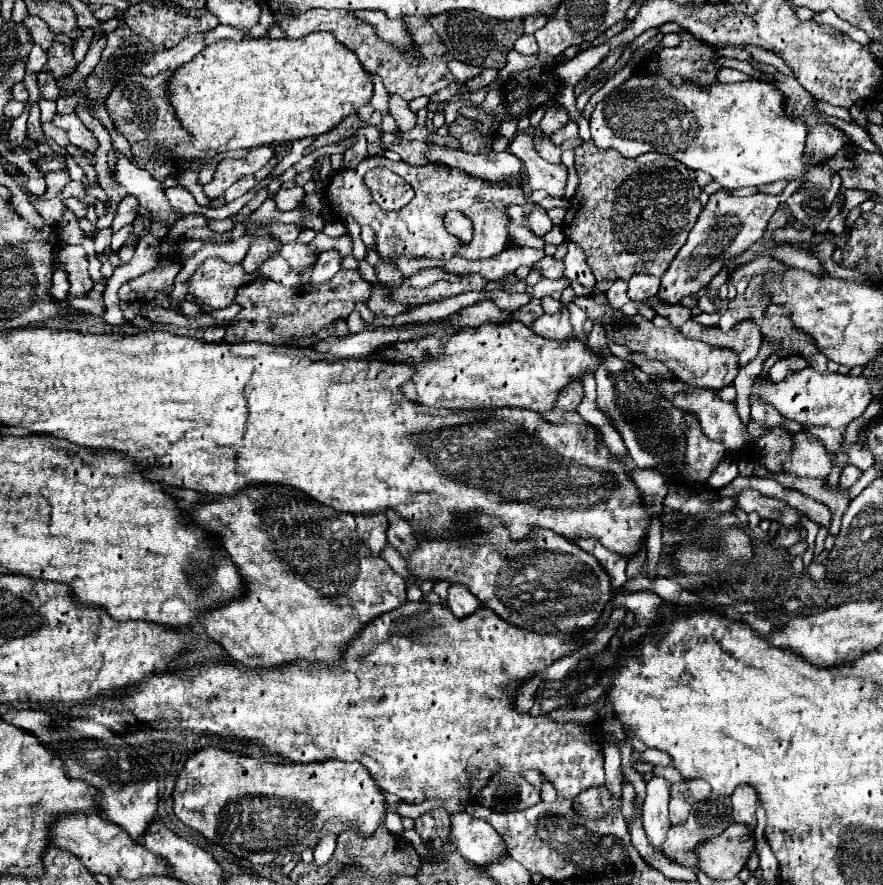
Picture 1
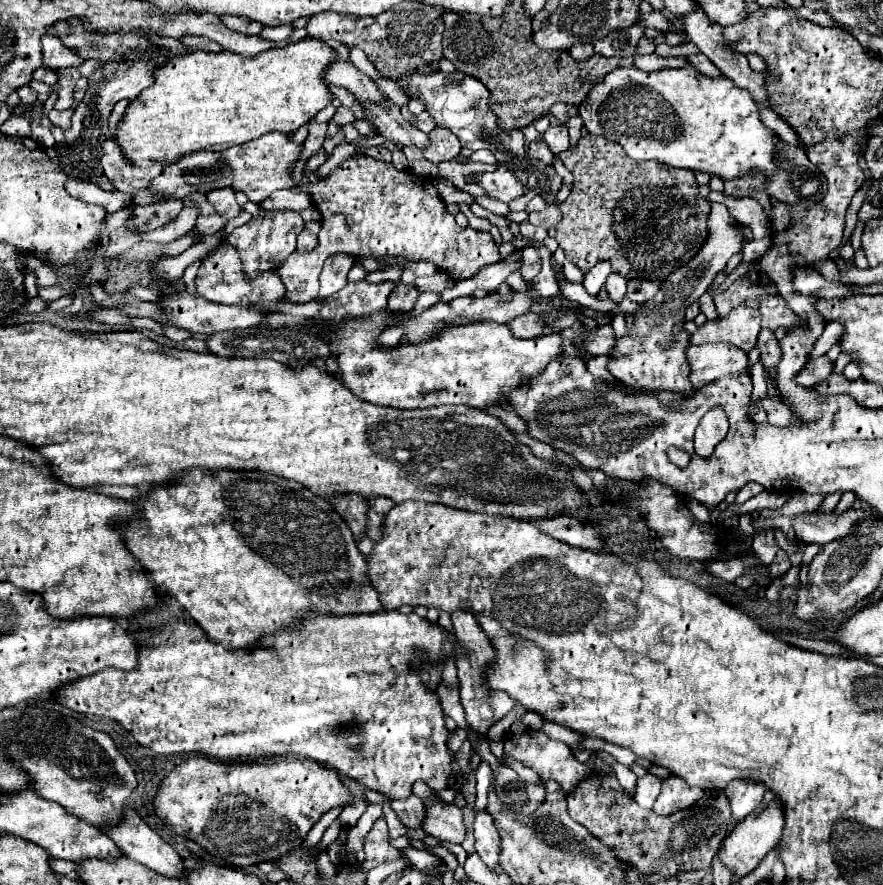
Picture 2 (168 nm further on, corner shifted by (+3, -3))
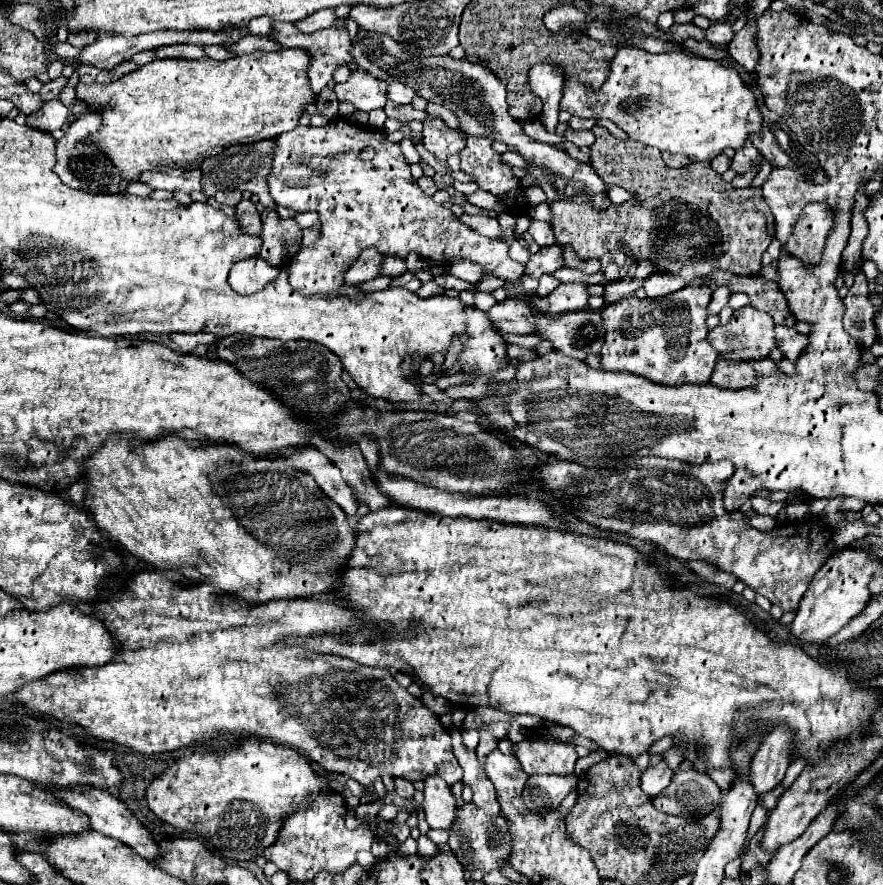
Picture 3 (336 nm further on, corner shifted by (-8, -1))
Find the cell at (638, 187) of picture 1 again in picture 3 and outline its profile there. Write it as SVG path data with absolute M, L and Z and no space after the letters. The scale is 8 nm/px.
M595 126L595 144L591 146L591 168L603 178L605 190L613 186L623 186L631 192L631 200L623 204L611 204L605 210L593 206L593 202L583 202L575 206L555 206L553 210L553 230L557 244L571 244L577 256L585 260L601 260L605 252L623 248L623 252L635 260L649 260L657 272L677 276L685 282L693 282L699 276L709 274L711 270L727 270L739 276L753 276L761 268L761 254L767 250L775 238L773 214L767 208L767 202L761 196L761 188L733 188L725 184L721 176L709 166L709 162L697 162L695 166L669 168L661 152L649 146L643 146L635 140L619 140L607 128Z

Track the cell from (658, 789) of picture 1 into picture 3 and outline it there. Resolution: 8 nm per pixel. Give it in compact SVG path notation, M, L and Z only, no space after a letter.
M659 762L657 766L649 766L641 774L641 790L649 798L655 798L657 794L661 794L669 786L671 776L673 776L673 770L665 762Z

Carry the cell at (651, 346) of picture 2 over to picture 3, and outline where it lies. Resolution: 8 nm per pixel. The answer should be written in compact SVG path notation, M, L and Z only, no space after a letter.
M699 280L663 298L621 298L603 308L607 330L601 350L601 368L609 372L631 372L657 384L705 384L717 360L715 348L707 340L707 304L711 288Z

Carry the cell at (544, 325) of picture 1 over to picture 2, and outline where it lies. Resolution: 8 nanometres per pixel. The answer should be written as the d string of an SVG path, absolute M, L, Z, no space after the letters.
M528 312L524 316L512 318L512 322L508 322L508 326L512 328L512 334L516 334L520 338L536 338L536 336L542 336L546 320L544 320L544 316Z

